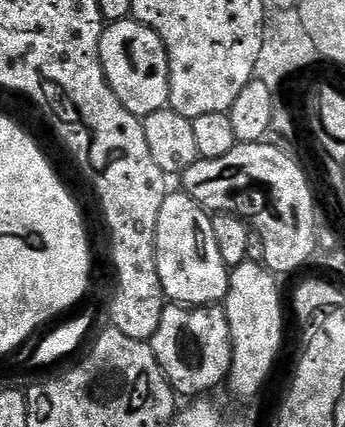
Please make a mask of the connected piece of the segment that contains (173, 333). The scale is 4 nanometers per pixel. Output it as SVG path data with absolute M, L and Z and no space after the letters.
M165 305L162 321L158 324L158 332L154 332L150 345L166 380L172 385L172 389L177 395L185 394L188 400L196 400L201 396L211 395L208 393L215 386L223 387L225 385L232 367L232 333L223 305L193 307Z

